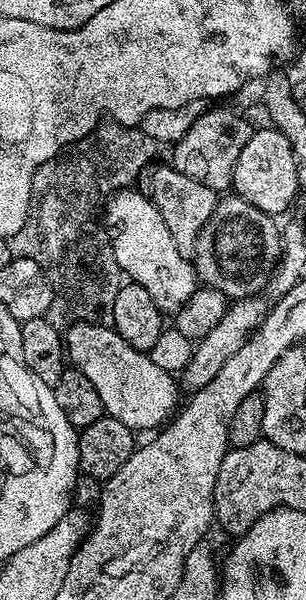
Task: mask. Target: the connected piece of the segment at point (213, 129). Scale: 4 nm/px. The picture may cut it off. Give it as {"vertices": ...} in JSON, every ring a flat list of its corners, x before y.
{"vertices":[[207,107,198,115,196,122,192,122,188,134,173,145,173,166,180,170,180,174,208,186,213,192,225,193,234,179,236,158,240,158,240,150,248,146,251,131,252,125,240,113,230,108]]}

